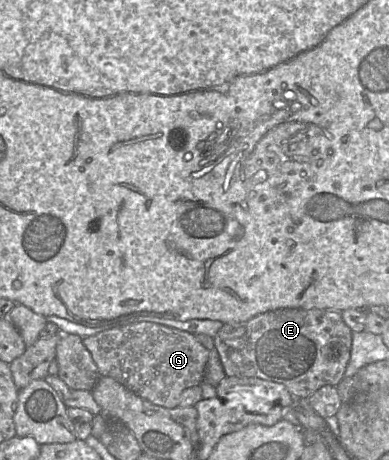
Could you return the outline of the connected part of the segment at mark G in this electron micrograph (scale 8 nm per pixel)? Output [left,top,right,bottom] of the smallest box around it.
[82,322,210,408]

